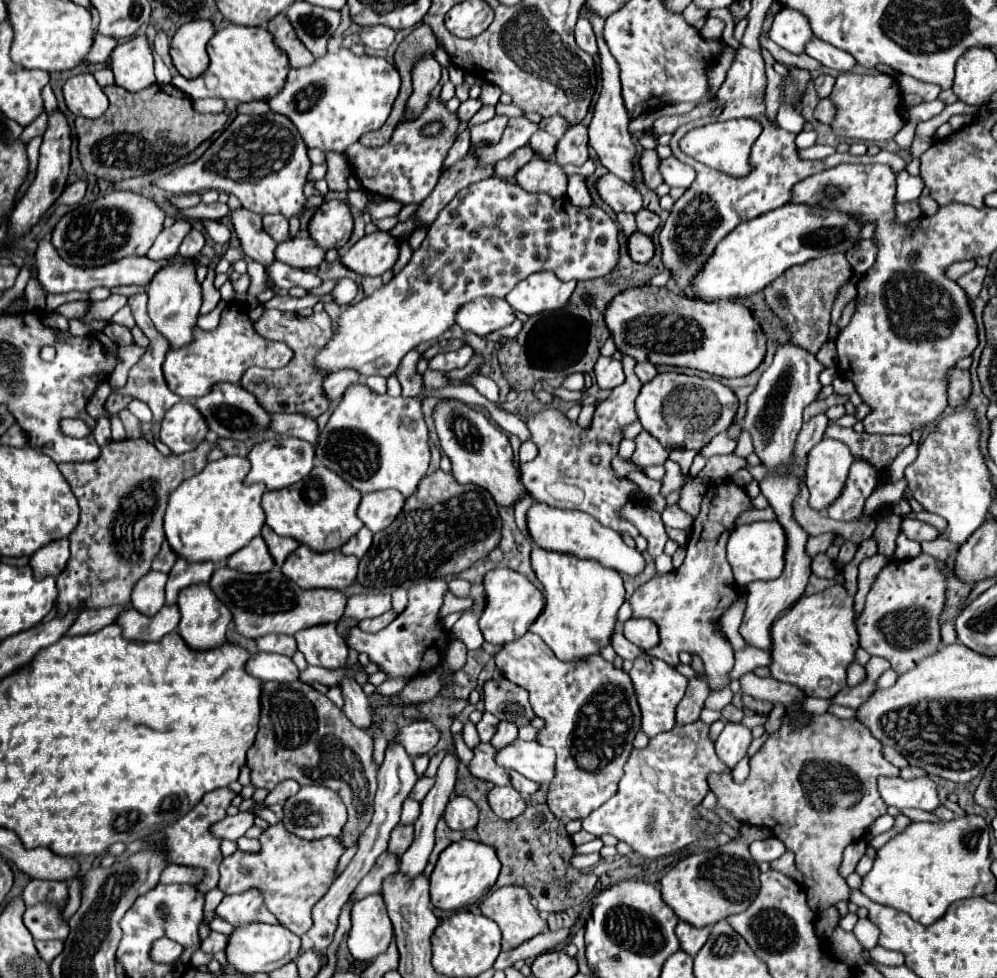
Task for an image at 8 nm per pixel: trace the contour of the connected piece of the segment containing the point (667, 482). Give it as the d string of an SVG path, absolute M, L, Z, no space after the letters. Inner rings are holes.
M670 459L665 462L664 468L666 474L662 480L660 494L666 497L684 486L686 483L686 476L681 474L680 466Z

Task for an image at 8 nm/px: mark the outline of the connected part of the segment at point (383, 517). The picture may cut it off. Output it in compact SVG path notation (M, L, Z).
M396 489L362 495L360 507L358 507L358 519L372 533L378 533L378 531L386 529L396 519L396 515L404 507L404 501L406 499Z

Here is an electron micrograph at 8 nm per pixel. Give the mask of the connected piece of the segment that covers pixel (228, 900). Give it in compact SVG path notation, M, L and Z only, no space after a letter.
M254 889L244 891L238 895L226 895L222 903L216 907L216 913L232 925L242 925L248 921L264 921L264 923L278 923L278 919L264 907L262 891Z

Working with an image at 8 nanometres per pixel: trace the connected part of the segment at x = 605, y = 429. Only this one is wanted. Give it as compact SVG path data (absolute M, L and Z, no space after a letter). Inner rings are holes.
M624 355L622 365L624 365L626 381L620 387L616 387L614 393L596 407L594 419L588 427L580 427L576 421L570 421L562 411L558 411L554 407L546 407L540 413L524 419L524 423L532 435L532 443L536 443L536 447L538 447L538 455L534 461L520 465L520 469L522 469L522 483L528 487L530 495L536 501L546 503L550 507L560 507L560 509L568 507L570 509L570 505L552 499L552 495L548 495L548 491L546 491L546 485L556 483L556 481L572 483L586 493L584 503L576 505L578 511L584 511L584 513L596 517L604 527L610 527L614 531L626 531L630 537L636 537L638 529L630 521L620 517L620 509L626 503L638 501L640 487L634 481L630 481L628 477L626 479L618 477L610 465L610 461L618 455L620 441L624 439L624 435L622 435L624 427L632 425L638 419L636 409L634 409L634 401L636 401L640 387L642 387L640 379L634 375L636 361L628 355ZM592 455L598 455L602 463L592 465L590 463Z

